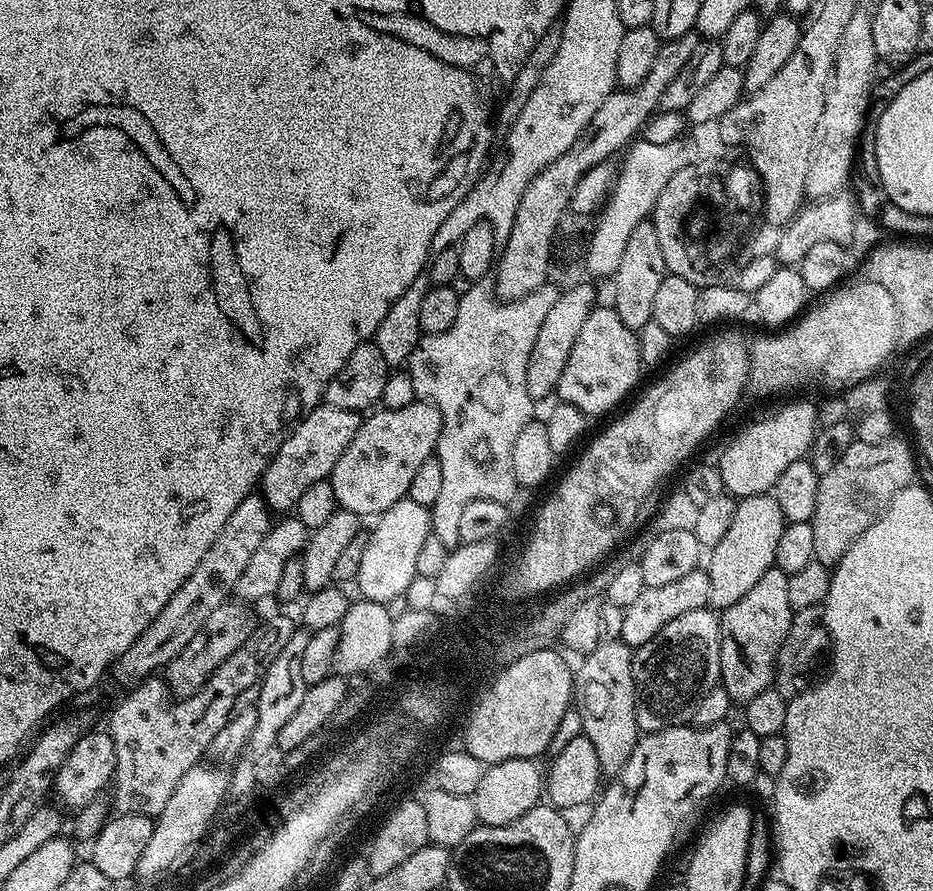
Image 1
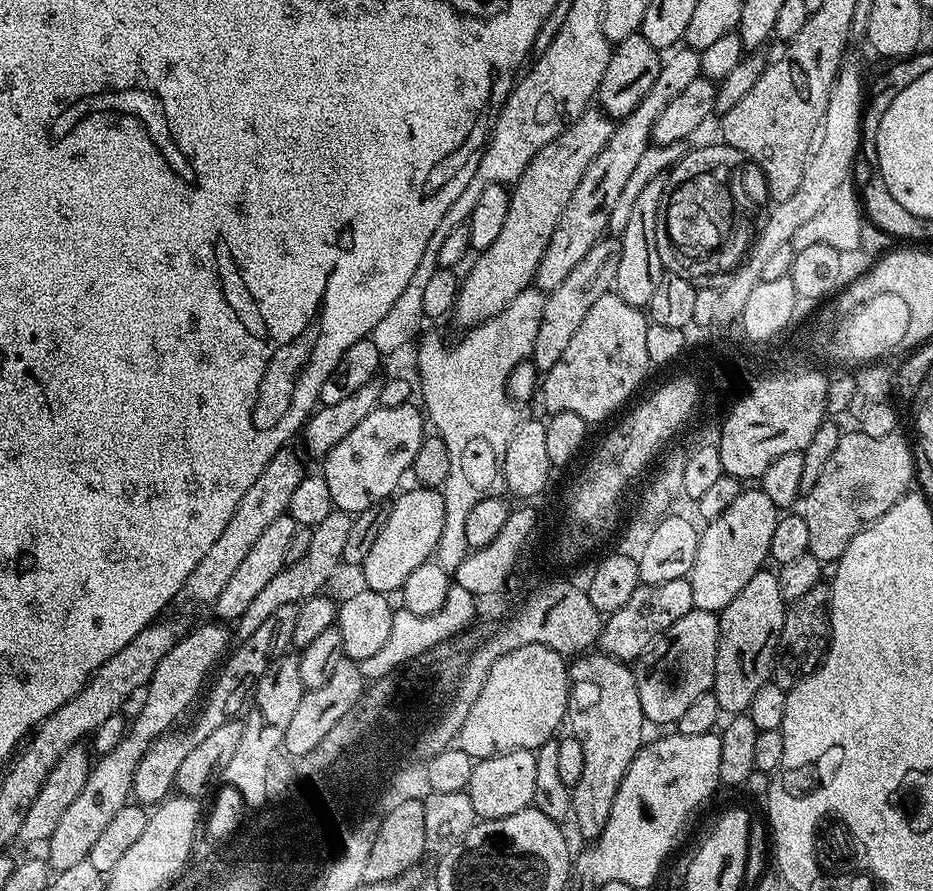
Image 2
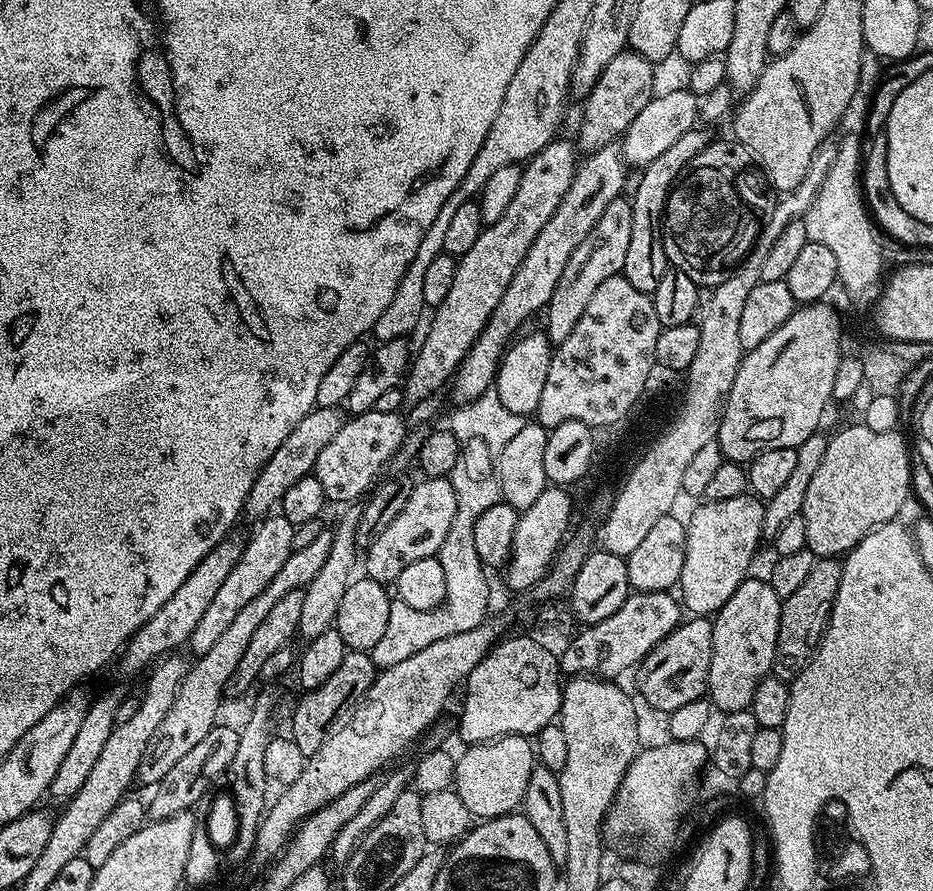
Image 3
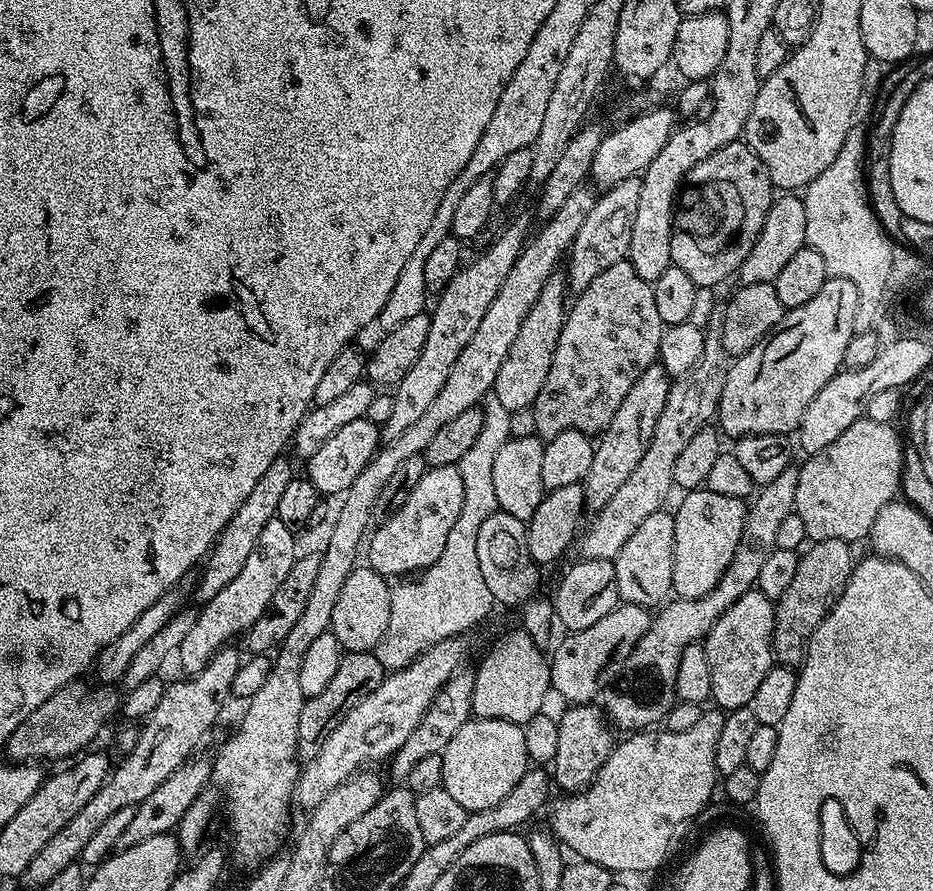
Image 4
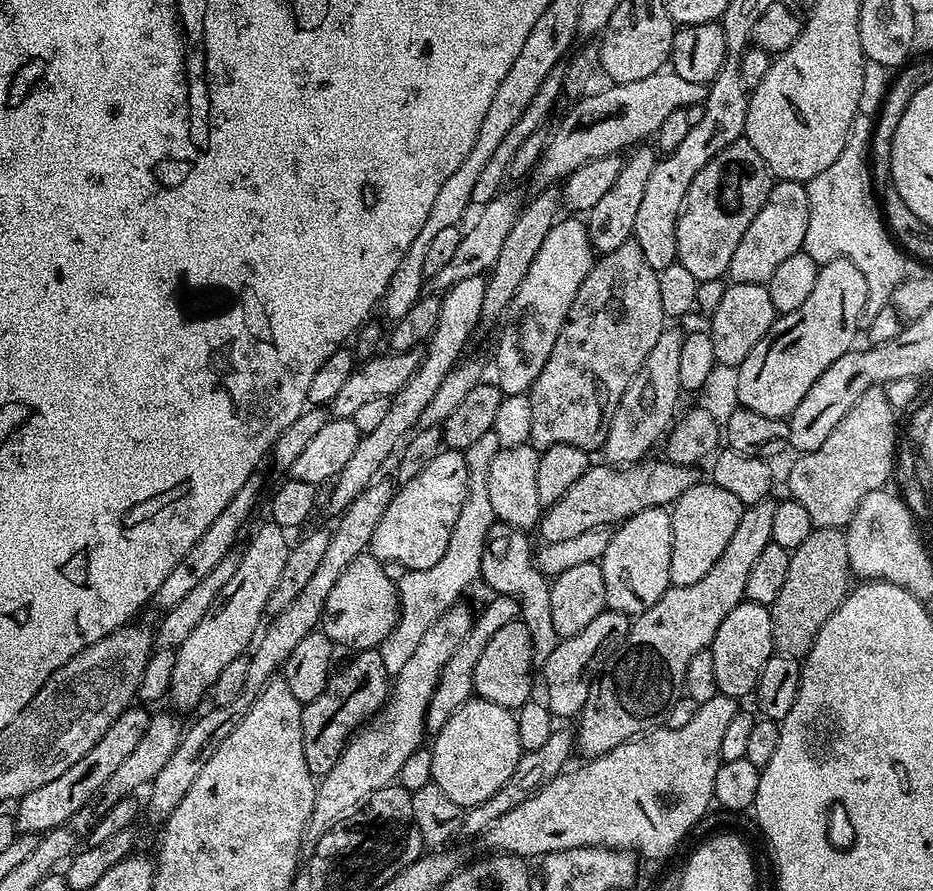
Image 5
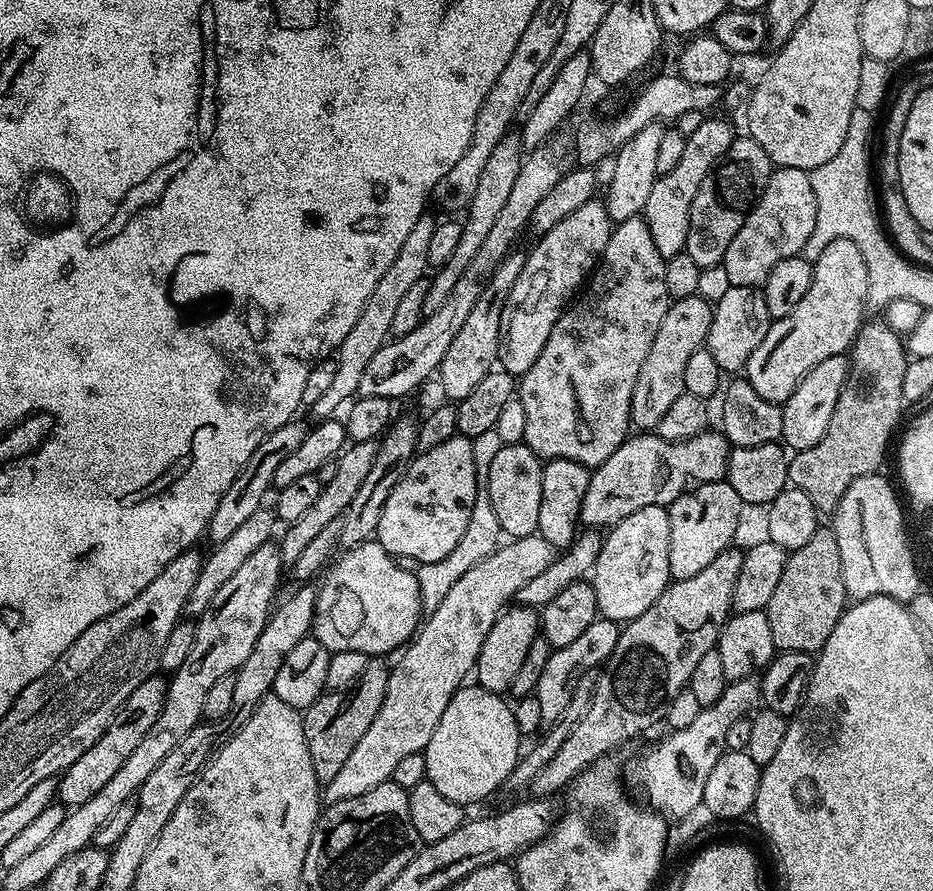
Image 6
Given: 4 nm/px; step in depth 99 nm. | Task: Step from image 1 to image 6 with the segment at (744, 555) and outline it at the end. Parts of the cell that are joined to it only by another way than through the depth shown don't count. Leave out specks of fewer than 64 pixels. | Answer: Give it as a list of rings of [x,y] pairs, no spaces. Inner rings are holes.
[[[727,479],[715,480],[709,484],[697,484],[683,492],[674,503],[667,505],[668,517],[670,518],[670,574],[672,580],[685,580],[694,578],[699,574],[722,550],[726,550],[733,543],[736,531],[740,528],[740,511],[742,505],[734,486],[730,486]]]

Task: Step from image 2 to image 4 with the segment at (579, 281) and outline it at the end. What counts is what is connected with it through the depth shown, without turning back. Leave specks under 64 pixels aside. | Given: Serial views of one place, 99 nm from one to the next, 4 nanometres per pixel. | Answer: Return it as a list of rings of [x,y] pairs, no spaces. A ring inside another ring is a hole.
[[[640,176],[626,178],[626,182],[618,182],[612,188],[605,188],[594,202],[594,210],[586,214],[586,222],[574,238],[570,253],[566,258],[568,274],[566,284],[573,293],[579,294],[606,270],[606,266],[614,266],[614,262],[628,259],[630,250],[630,234],[634,234],[634,217],[638,215],[638,197],[642,195]]]

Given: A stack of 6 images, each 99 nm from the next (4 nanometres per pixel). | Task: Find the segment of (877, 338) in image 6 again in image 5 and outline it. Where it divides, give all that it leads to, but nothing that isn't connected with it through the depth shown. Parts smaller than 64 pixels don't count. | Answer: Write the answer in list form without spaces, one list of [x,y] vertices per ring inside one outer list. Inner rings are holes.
[[[883,387],[866,390],[818,450],[795,457],[797,460],[788,468],[787,495],[802,502],[815,527],[847,529],[862,498],[889,483],[898,447],[896,416]]]

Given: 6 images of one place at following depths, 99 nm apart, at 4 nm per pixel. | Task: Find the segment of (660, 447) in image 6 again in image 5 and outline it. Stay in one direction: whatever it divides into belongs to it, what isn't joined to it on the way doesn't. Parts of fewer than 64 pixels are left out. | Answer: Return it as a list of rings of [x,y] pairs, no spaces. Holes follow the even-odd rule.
[[[667,458],[645,459],[639,464],[613,466],[607,462],[593,463],[585,473],[547,511],[538,525],[544,544],[566,542],[578,538],[586,530],[619,525],[644,508],[671,505],[690,486],[701,479],[701,469],[687,464],[671,464]]]

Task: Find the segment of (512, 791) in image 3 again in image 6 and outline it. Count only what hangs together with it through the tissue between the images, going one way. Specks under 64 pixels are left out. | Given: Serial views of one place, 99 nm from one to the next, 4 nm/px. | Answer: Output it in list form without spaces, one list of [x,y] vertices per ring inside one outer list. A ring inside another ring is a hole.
[[[461,686],[450,698],[446,710],[442,710],[442,718],[438,718],[438,726],[434,726],[434,738],[424,748],[426,762],[426,779],[442,793],[450,802],[461,806],[476,804],[487,798],[491,792],[503,789],[514,766],[522,759],[522,737],[518,730],[518,722],[514,722],[513,705],[504,701],[505,697],[498,692],[491,692],[479,686]]]

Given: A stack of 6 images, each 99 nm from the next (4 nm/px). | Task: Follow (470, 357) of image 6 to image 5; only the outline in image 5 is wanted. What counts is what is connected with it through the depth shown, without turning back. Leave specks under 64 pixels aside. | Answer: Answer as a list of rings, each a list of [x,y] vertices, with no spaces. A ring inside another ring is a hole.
[[[559,187],[542,188],[535,193],[536,197],[525,203],[523,210],[514,218],[514,226],[505,239],[502,251],[498,254],[498,262],[487,273],[485,286],[486,295],[482,298],[482,312],[480,314],[481,325],[492,324],[496,319],[503,317],[510,306],[511,299],[522,285],[522,278],[526,277],[527,270],[533,265],[542,242],[550,233],[551,228],[562,216],[562,192]]]

